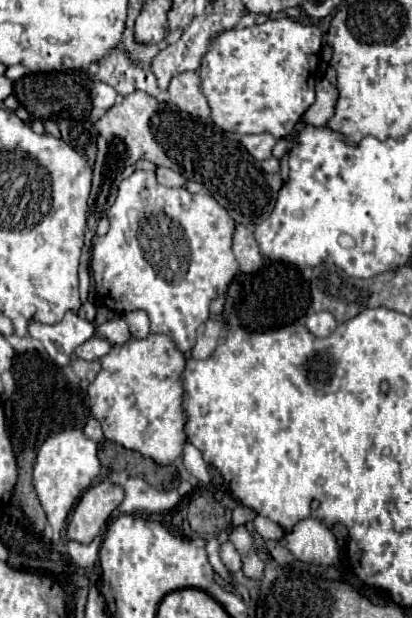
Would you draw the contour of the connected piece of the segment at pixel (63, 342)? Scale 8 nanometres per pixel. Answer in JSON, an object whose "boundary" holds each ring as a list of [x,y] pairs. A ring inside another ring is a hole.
{"boundary":[[[72,311],[66,313],[66,319],[62,319],[56,325],[42,325],[42,323],[30,323],[30,337],[38,339],[48,355],[60,365],[66,367],[70,363],[70,357],[78,345],[94,337],[96,327]]]}

